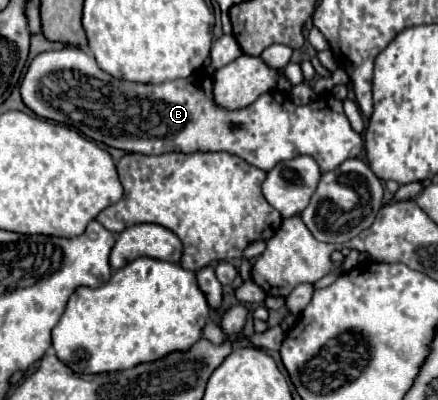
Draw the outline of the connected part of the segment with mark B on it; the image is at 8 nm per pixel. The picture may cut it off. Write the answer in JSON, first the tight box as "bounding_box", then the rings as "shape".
{"bounding_box":[20,46,362,172],"shape":[[[66,46],[62,50],[38,54],[20,86],[24,104],[40,118],[64,124],[72,130],[78,130],[86,138],[138,154],[164,154],[164,152],[228,152],[240,156],[250,166],[256,166],[264,172],[272,170],[278,162],[290,160],[298,154],[312,156],[320,170],[334,170],[348,158],[356,158],[362,150],[362,136],[350,126],[342,102],[332,96],[322,96],[322,106],[306,104],[294,106],[290,98],[280,90],[270,90],[262,94],[256,102],[240,110],[222,110],[210,102],[210,76],[206,72],[192,74],[188,78],[164,82],[164,84],[136,84],[126,80],[116,80],[104,70],[98,68],[94,56],[82,52],[76,46]]]}

